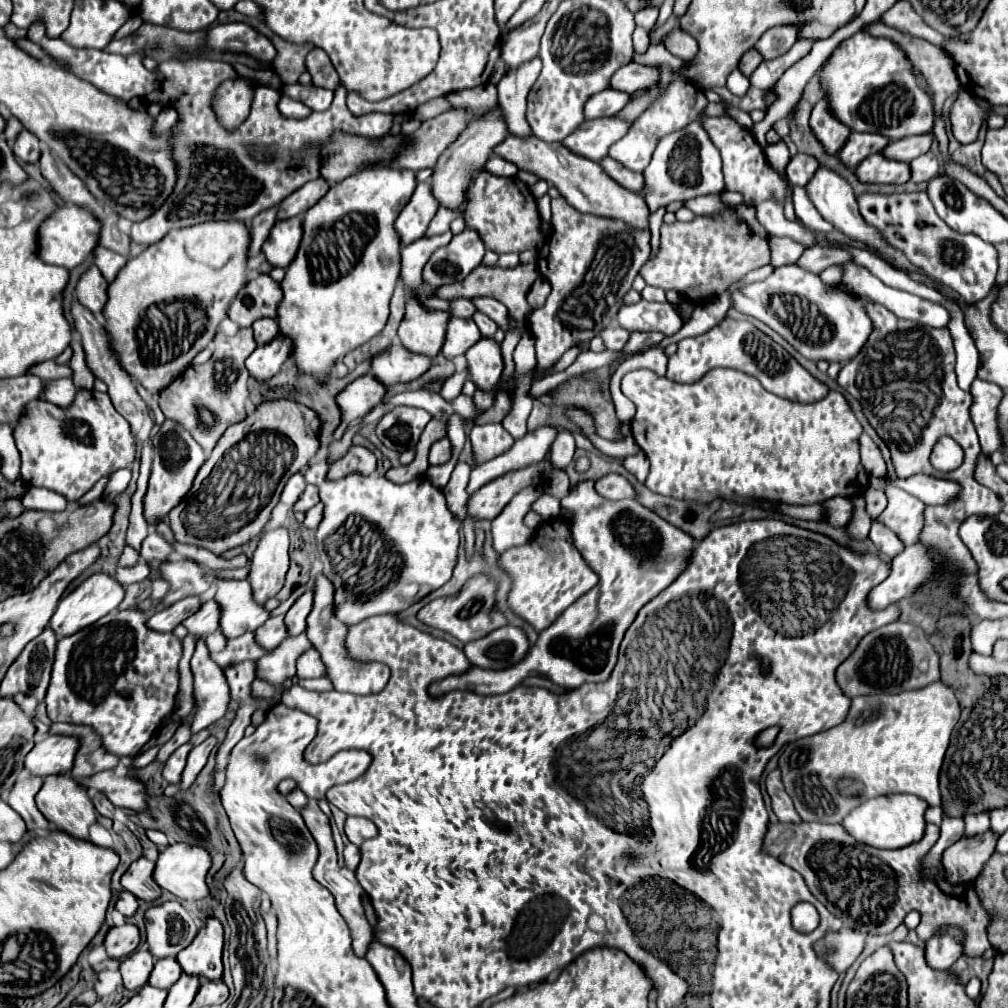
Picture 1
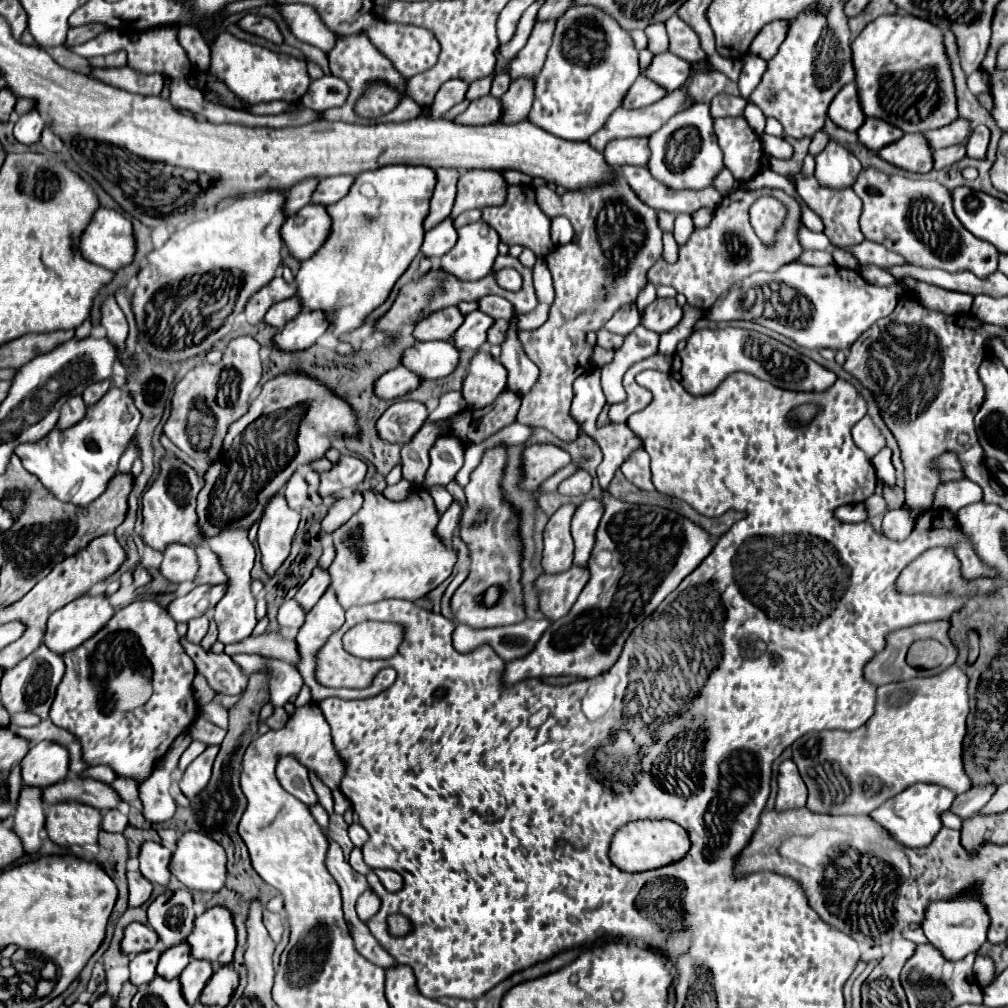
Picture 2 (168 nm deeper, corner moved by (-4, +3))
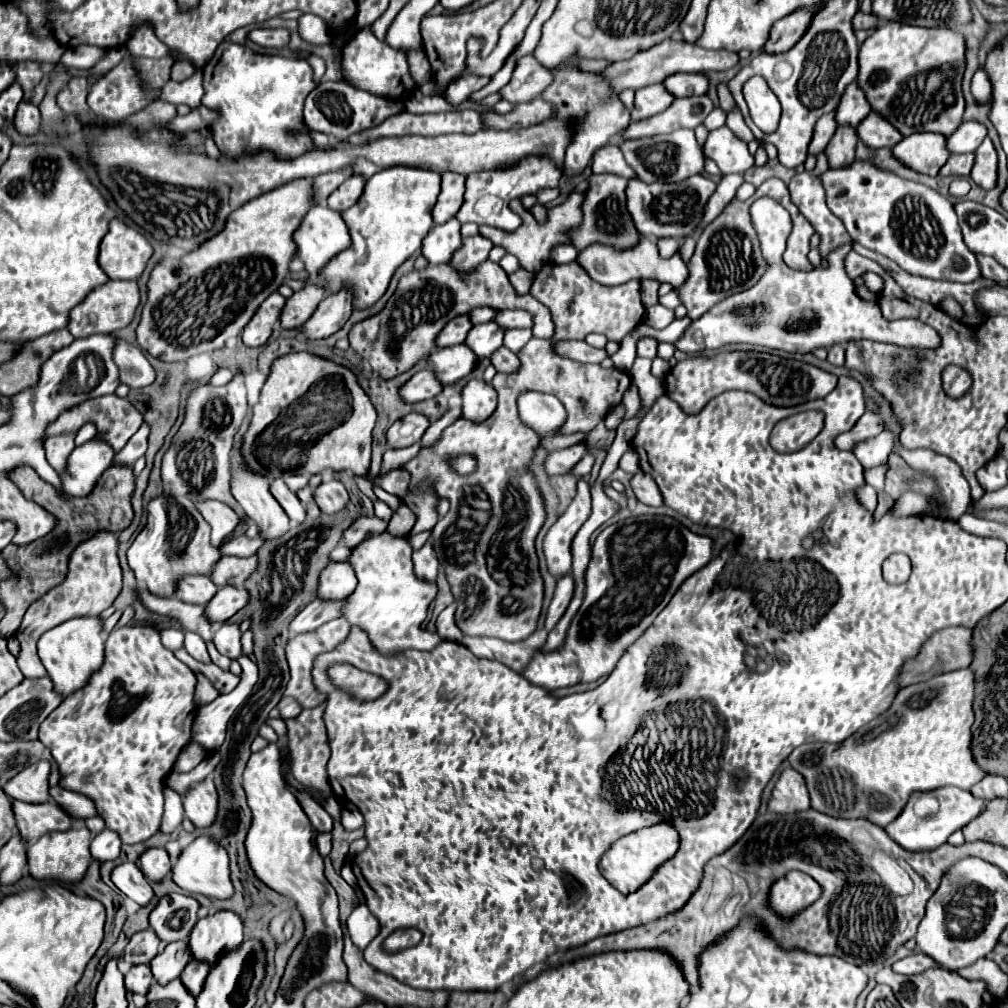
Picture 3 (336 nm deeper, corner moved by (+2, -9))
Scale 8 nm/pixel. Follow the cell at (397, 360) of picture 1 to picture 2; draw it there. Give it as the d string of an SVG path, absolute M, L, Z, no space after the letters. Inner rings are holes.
M452 340L446 342L418 342L404 356L404 366L416 370L424 380L438 380L454 372L460 352Z

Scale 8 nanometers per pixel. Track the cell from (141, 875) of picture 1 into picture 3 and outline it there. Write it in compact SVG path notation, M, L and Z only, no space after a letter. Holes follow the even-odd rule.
M148 848L140 860L140 870L150 882L162 882L162 878L170 872L170 858L164 848Z

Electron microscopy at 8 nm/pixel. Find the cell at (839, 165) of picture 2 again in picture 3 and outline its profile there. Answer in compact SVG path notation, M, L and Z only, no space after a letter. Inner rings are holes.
M838 126L834 138L830 140L830 144L824 150L824 154L828 158L828 166L830 168L842 168L842 166L848 166L850 162L854 162L856 142L858 142L856 128Z

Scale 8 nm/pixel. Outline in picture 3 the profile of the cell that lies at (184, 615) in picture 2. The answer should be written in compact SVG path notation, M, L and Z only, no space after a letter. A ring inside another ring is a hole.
M224 586L220 588L214 598L204 606L204 616L210 622L226 622L232 614L236 614L248 602L248 592L244 588Z

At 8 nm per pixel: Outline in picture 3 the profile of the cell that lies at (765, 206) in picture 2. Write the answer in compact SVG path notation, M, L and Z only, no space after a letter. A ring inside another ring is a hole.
M758 198L750 206L750 216L752 216L758 240L760 240L762 256L766 260L766 272L762 274L762 278L752 288L718 302L702 318L694 320L692 326L686 330L686 334L674 344L678 350L700 352L706 348L720 348L724 344L746 342L746 344L760 344L760 346L778 348L778 350L794 352L794 354L808 354L808 352L814 352L816 348L832 348L836 344L846 346L852 340L864 340L864 338L876 340L876 342L890 342L890 344L898 344L904 348L930 348L930 346L934 348L940 342L940 338L936 336L936 332L930 326L924 326L922 322L912 320L912 318L890 322L882 316L876 300L868 302L856 294L854 282L844 272L844 256L850 250L850 246L832 251L827 258L828 268L814 268L810 272L796 272L782 262L782 252L786 246L786 238L790 234L790 224L780 224L780 222L790 222L790 214L776 200Z

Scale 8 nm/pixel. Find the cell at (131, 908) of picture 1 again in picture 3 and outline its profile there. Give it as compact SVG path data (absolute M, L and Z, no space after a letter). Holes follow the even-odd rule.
M124 862L116 866L112 872L112 882L120 888L120 892L124 892L130 900L134 900L140 906L146 906L154 896L152 886L138 870L138 866L132 862Z

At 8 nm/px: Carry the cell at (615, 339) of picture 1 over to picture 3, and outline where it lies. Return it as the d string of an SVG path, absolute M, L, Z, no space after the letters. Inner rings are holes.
M558 342L556 352L560 356L578 360L578 362L596 362L600 364L604 358L608 358L608 352L604 348L592 348L586 342Z

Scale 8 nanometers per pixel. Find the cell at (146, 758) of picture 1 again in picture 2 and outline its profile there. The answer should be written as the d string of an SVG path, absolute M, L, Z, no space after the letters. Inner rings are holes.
M117 777L110 786L119 794L124 802L128 804L138 802L138 785L134 780Z

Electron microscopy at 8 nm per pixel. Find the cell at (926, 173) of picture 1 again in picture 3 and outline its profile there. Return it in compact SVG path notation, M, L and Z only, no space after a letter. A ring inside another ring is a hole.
M952 154L940 168L940 176L968 176L974 164L974 154Z

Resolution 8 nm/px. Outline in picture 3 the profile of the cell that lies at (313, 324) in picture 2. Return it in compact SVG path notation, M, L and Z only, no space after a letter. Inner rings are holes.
M340 290L320 302L316 312L302 324L300 332L308 340L322 340L338 332L352 314L350 290Z

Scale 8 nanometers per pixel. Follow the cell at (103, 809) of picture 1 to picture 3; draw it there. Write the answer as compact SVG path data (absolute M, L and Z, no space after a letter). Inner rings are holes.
M102 830L100 834L94 836L90 844L90 852L92 852L92 858L106 862L106 860L114 860L120 854L120 846L122 846L122 840L118 838L118 834L114 834L114 830Z

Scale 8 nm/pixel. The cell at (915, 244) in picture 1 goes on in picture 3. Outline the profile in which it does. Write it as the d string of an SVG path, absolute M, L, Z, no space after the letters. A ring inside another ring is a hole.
M866 160L852 162L852 166L848 168L828 170L826 174L822 174L822 182L826 188L826 202L830 210L844 222L852 240L862 244L864 248L870 248L894 260L902 270L914 276L924 276L932 280L950 280L950 282L962 282L962 284L974 282L982 276L978 270L976 256L962 242L962 234L960 234L960 226L956 220L952 202L940 196L936 190L918 182L902 180L900 176L892 172L884 172Z

